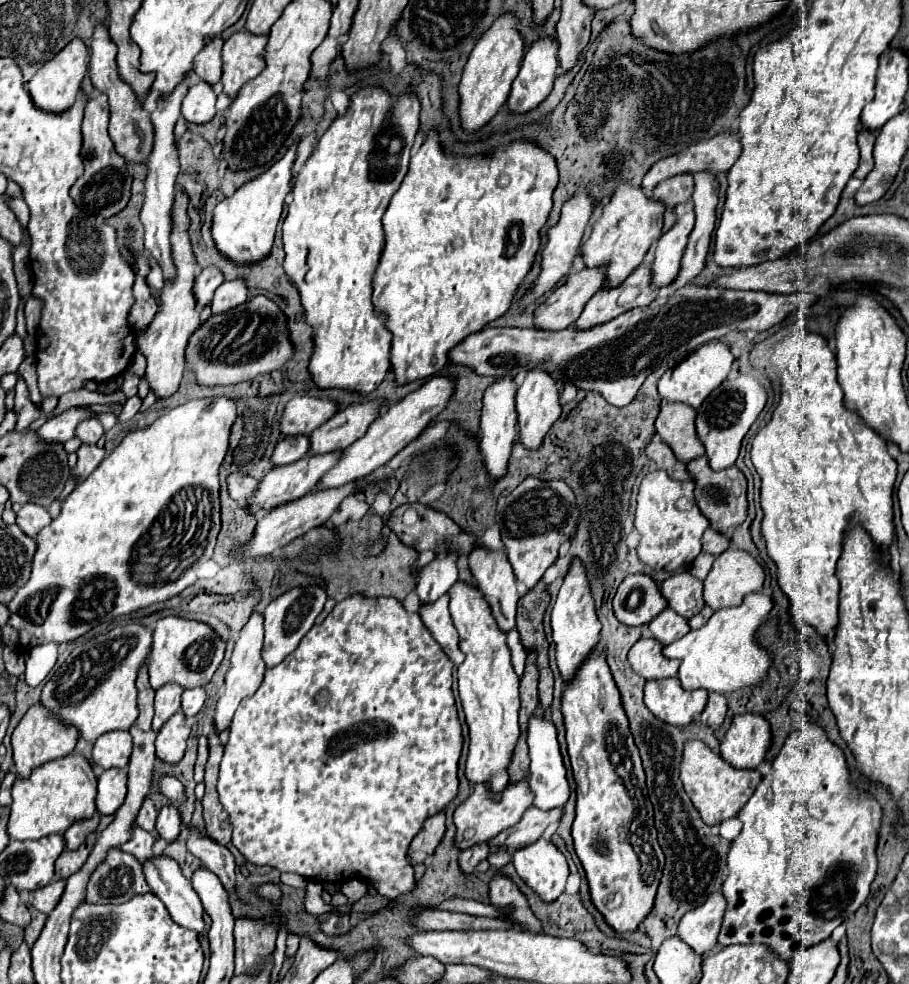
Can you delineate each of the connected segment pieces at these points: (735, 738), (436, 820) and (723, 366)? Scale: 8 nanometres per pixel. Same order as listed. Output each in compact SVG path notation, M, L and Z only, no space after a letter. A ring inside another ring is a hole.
M754 713L736 715L724 739L720 741L722 759L726 759L736 769L756 769L764 761L768 749L770 749L770 725L762 715L754 715Z
M444 811L432 815L428 821L424 821L420 833L412 839L410 849L408 849L412 863L422 863L428 857L432 857L436 847L440 845L442 837L444 837Z
M710 341L704 347L696 349L678 367L668 369L658 383L658 393L662 399L666 399L670 403L680 401L680 403L686 403L686 405L698 409L702 405L702 401L728 377L732 363L734 363L734 355L730 353L730 347L722 341Z

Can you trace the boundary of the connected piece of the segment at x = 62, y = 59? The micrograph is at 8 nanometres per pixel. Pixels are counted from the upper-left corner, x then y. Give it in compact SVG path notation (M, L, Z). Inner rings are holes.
M74 39L54 59L44 63L38 69L38 73L26 83L26 89L28 89L32 101L36 103L36 107L40 111L64 113L72 107L72 103L76 101L76 95L80 91L80 83L84 79L84 73L88 69L88 59L86 57L88 57L88 49L84 47L84 43L80 43L80 39Z

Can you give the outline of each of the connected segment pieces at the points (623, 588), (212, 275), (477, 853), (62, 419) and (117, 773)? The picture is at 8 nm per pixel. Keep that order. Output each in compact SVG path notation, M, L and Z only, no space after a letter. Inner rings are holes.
M634 573L620 583L612 607L620 623L638 627L650 623L660 611L664 611L668 607L668 601L650 575Z
M206 267L204 271L200 271L196 275L196 281L194 281L194 299L196 299L196 305L202 309L206 305L210 305L212 301L212 295L214 291L224 283L224 277L220 275L220 271L216 271L214 267Z
M480 843L480 845L472 847L472 849L462 851L460 857L458 857L460 871L462 871L464 875L472 875L474 869L476 869L476 865L478 865L480 861L484 861L486 857L488 857L488 845L486 845L486 843Z
M68 409L56 417L52 417L50 421L46 421L38 431L38 439L44 443L66 443L68 439L74 437L74 429L80 421L84 421L86 417L90 417L92 411L88 409Z
M106 769L98 777L98 797L96 797L96 809L100 815L114 815L120 807L120 799L124 803L126 795L126 783L128 773L126 769Z

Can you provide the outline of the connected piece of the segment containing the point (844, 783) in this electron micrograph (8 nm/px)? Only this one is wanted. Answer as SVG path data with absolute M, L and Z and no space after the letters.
M816 725L794 731L772 761L772 771L762 777L754 795L738 813L742 831L730 845L728 877L722 883L722 893L730 893L730 911L726 911L722 921L718 943L762 943L782 961L790 963L798 951L828 939L868 899L870 883L876 875L876 831L880 817L880 805L850 785L842 749Z

